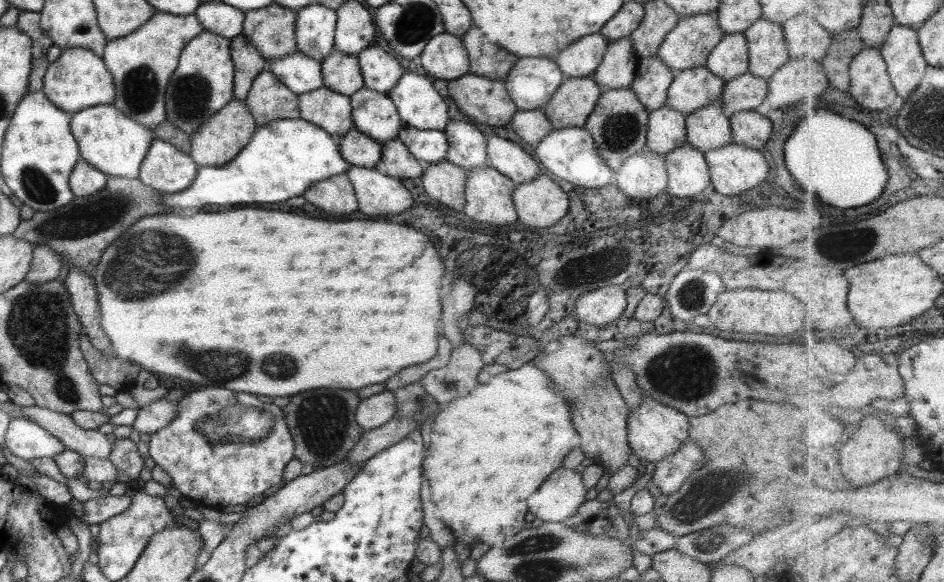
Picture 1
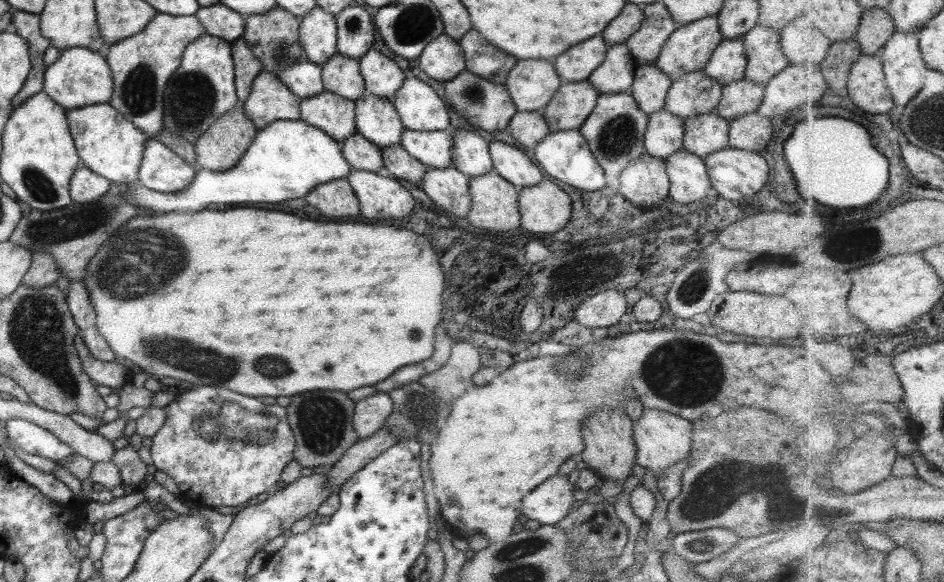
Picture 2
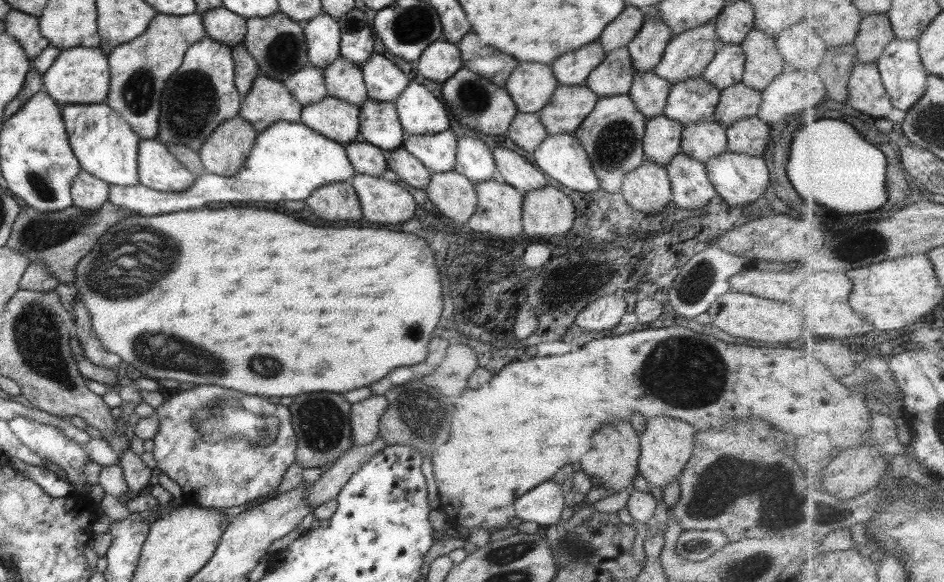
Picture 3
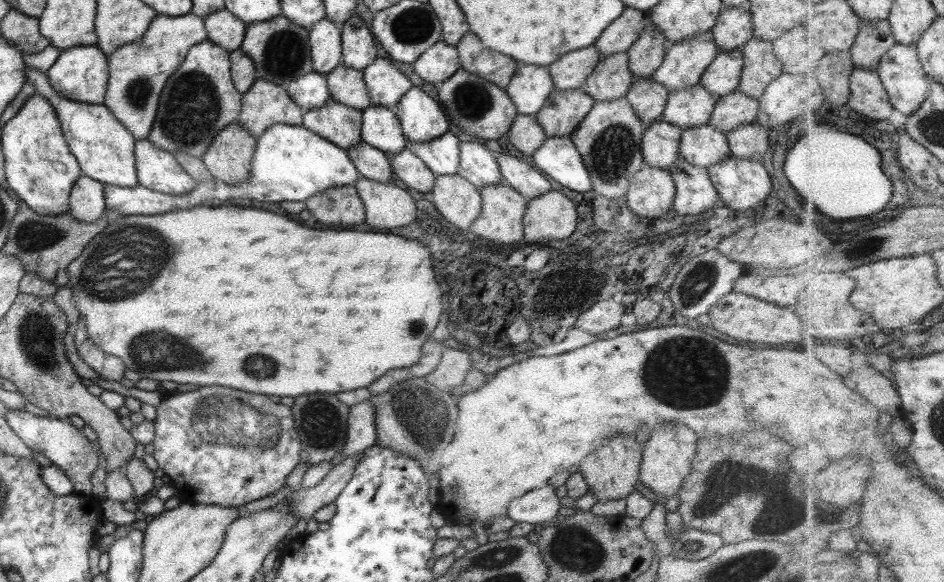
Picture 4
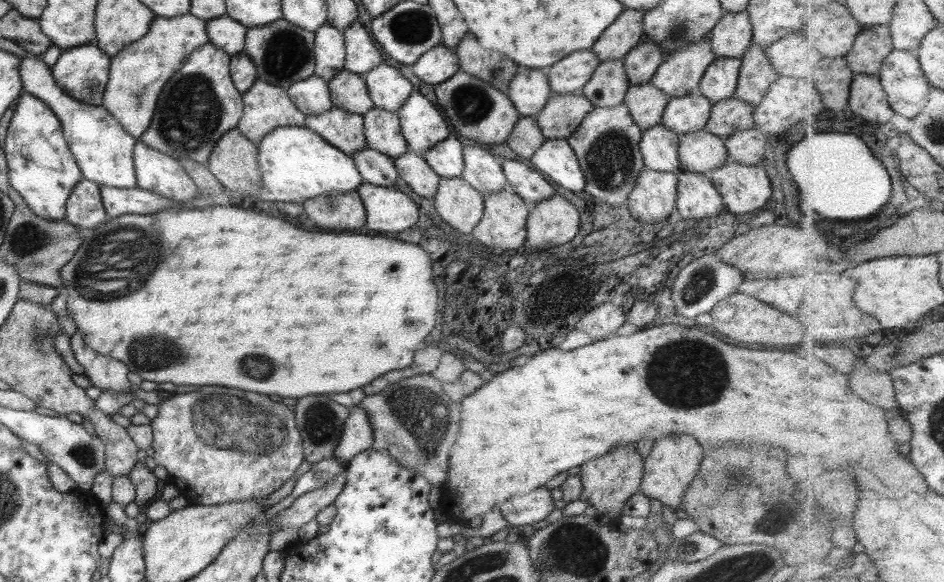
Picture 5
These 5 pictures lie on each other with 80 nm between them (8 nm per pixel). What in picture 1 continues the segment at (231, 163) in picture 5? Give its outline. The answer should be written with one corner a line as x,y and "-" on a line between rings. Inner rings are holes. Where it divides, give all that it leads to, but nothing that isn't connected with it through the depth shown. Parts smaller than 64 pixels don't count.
233,99
216,112
191,136
188,156
198,166
223,166
231,162
237,153
249,142
256,124
243,102

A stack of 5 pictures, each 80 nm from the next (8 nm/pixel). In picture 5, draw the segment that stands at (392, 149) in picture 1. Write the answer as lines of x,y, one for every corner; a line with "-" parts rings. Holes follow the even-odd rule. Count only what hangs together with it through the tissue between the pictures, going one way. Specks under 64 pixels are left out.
407,152
393,158
399,183
410,188
417,196
431,200
438,189
440,176
437,176
420,155

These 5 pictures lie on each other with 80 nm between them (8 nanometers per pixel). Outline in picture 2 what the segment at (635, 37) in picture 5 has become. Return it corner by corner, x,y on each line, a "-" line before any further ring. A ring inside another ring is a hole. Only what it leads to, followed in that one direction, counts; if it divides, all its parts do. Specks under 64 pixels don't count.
625,4
621,12
600,33
605,46
610,47
613,44
624,43
631,33
639,30
643,17
640,6

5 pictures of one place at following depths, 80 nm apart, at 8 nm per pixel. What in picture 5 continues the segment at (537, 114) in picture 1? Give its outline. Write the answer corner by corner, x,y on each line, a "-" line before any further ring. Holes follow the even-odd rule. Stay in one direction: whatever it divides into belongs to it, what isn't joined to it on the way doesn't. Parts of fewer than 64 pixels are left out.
520,116
505,144
521,158
530,159
531,155
543,144
544,136
537,126
534,116

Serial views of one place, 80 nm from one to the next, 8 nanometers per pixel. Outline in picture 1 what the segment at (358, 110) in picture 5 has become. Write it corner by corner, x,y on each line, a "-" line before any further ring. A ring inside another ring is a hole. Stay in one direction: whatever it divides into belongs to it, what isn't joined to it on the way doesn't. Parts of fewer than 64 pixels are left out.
334,49
320,62
323,86
343,96
351,96
364,88
361,71
354,55
347,55

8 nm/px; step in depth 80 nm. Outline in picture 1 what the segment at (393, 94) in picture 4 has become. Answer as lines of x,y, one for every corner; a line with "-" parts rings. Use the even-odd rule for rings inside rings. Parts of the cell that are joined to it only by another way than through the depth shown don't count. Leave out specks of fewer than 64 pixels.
368,45
354,55
361,71
364,88
387,95
405,72
389,53
380,47

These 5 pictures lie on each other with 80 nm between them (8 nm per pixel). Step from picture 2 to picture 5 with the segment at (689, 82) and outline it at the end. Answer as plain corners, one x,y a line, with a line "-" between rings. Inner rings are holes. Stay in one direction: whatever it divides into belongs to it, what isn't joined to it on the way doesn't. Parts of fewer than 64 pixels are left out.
697,90
685,96
668,98
660,118
661,124
679,136
697,132
706,125
711,107
712,103

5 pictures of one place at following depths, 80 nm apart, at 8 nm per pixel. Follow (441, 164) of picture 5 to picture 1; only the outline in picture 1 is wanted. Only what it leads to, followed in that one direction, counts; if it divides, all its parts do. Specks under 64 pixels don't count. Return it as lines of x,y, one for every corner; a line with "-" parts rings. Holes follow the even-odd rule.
401,126
398,132
398,139
407,147
411,156
423,165
428,163
441,162
445,160
448,144
445,133
439,130
419,130
407,126

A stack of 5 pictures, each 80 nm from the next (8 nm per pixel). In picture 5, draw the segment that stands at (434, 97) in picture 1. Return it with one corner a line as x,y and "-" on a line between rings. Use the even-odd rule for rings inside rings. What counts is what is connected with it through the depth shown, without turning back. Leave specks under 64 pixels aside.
417,91
407,97
397,116
403,138
416,155
421,156
452,134
441,110

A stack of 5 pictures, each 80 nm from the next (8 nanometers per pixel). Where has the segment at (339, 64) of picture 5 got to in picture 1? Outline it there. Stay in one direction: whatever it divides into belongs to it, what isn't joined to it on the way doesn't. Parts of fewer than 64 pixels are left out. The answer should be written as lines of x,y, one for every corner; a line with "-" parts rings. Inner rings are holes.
309,4
296,12
295,40
299,53
323,61
334,48
336,12
321,6

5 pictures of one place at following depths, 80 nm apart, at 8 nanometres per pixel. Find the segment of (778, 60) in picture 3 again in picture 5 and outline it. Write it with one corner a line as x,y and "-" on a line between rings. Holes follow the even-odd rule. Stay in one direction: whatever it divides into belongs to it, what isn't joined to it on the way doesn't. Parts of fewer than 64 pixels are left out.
749,45
740,59
738,82
734,96
751,106
757,106
778,74
768,63
764,47

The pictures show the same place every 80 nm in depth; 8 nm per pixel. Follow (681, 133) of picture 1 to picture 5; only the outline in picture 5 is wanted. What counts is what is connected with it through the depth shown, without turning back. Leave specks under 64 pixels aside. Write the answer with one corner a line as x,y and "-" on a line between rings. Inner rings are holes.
662,124
644,130
638,144
644,166
657,172
675,172
679,167
678,138

